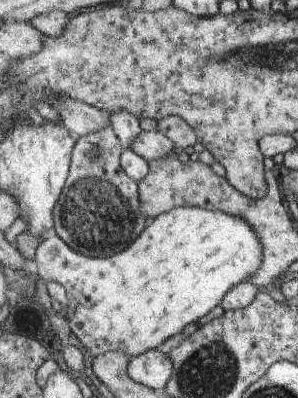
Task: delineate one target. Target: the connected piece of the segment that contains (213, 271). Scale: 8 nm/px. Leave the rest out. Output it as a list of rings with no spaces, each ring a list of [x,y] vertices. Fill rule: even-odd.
[[[176,207],[171,211],[158,215],[155,219],[152,219],[145,231],[137,237],[135,243],[131,247],[127,247],[125,251],[121,253],[115,253],[115,255],[109,255],[105,257],[98,257],[95,255],[83,255],[79,251],[75,251],[67,242],[59,235],[51,233],[46,236],[36,249],[34,255],[34,262],[32,262],[32,270],[35,275],[41,275],[39,280],[48,282],[56,281],[65,287],[66,298],[68,300],[67,314],[65,315],[68,325],[71,329],[72,339],[79,345],[83,345],[89,352],[91,358],[99,357],[99,355],[107,355],[109,351],[123,351],[127,353],[130,358],[137,357],[146,351],[151,349],[157,349],[164,341],[167,341],[169,337],[182,333],[186,327],[189,327],[192,323],[198,323],[199,319],[203,315],[211,313],[217,306],[221,306],[221,301],[225,299],[227,293],[239,285],[241,281],[249,280],[251,275],[259,272],[259,267],[263,263],[263,243],[261,238],[257,235],[257,231],[245,221],[245,218],[229,215],[229,213],[223,213],[219,210],[208,210],[202,207]]]

